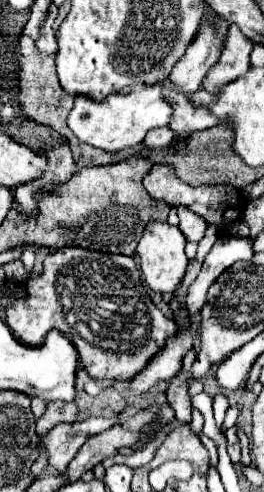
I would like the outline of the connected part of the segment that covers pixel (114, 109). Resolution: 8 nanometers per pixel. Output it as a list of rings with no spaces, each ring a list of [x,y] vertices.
[[[152,85],[128,95],[108,95],[100,103],[88,101],[86,97],[78,97],[68,115],[68,127],[82,143],[94,145],[106,153],[118,153],[122,149],[140,145],[150,129],[166,127],[170,123],[170,115],[172,107],[168,105],[168,101],[162,99],[162,87]]]

